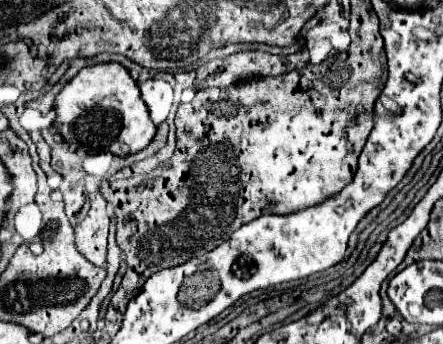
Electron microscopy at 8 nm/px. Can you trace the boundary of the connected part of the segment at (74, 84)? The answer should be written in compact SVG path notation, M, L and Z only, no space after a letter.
M98 63L84 67L56 97L56 127L60 135L86 153L112 153L126 157L142 151L156 135L148 107L128 69L120 63Z

